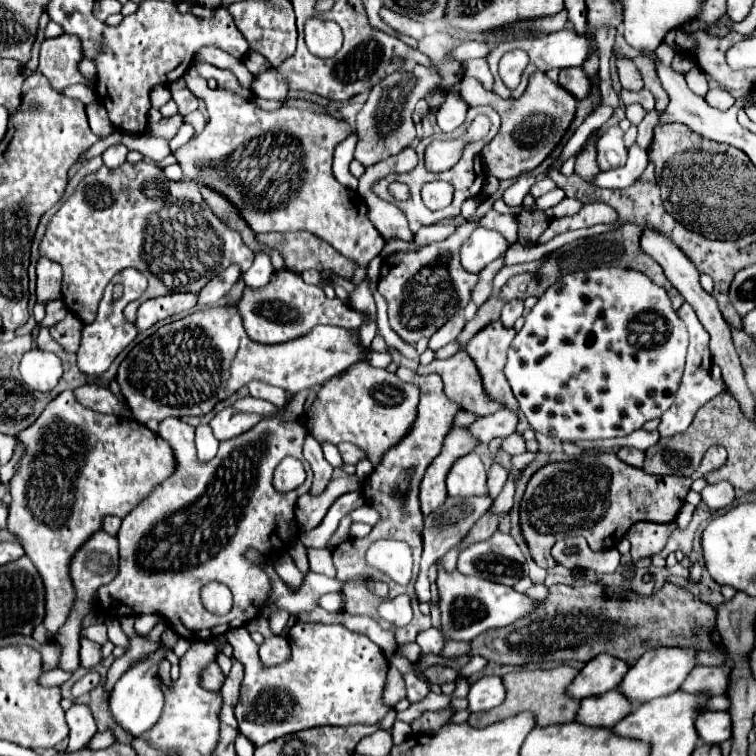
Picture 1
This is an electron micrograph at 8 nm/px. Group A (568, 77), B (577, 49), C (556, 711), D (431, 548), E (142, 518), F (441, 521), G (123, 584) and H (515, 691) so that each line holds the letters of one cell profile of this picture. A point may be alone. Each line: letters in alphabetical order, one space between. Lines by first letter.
A
B
C H
D F
E G

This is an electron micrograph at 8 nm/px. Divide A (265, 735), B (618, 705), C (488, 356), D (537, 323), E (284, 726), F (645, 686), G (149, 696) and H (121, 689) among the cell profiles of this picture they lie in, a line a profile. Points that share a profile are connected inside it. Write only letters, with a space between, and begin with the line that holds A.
A E
B
C
D
F
G H

